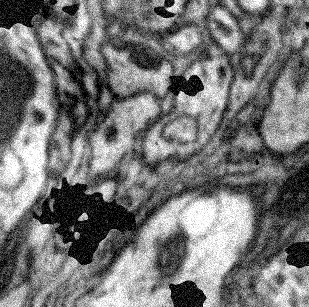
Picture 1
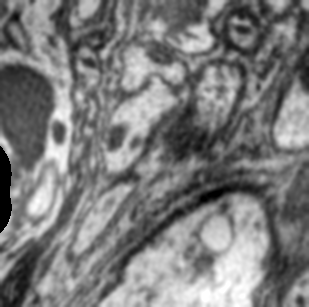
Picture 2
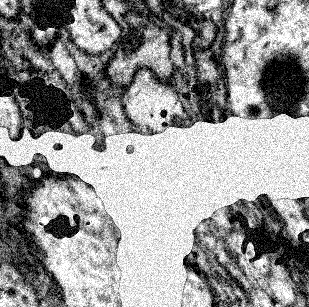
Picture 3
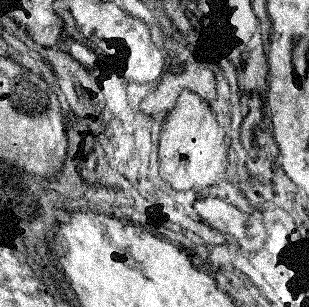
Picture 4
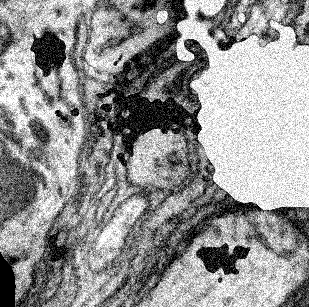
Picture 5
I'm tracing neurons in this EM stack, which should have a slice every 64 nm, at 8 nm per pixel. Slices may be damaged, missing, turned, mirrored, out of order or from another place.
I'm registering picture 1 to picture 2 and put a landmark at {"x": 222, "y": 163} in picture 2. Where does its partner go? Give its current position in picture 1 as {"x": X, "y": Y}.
{"x": 206, "y": 159}

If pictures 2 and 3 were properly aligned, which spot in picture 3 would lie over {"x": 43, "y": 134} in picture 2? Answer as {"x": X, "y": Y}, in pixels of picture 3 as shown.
{"x": 260, "y": 108}

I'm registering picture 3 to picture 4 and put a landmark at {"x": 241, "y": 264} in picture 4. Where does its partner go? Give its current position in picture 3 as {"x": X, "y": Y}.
{"x": 206, "y": 238}

